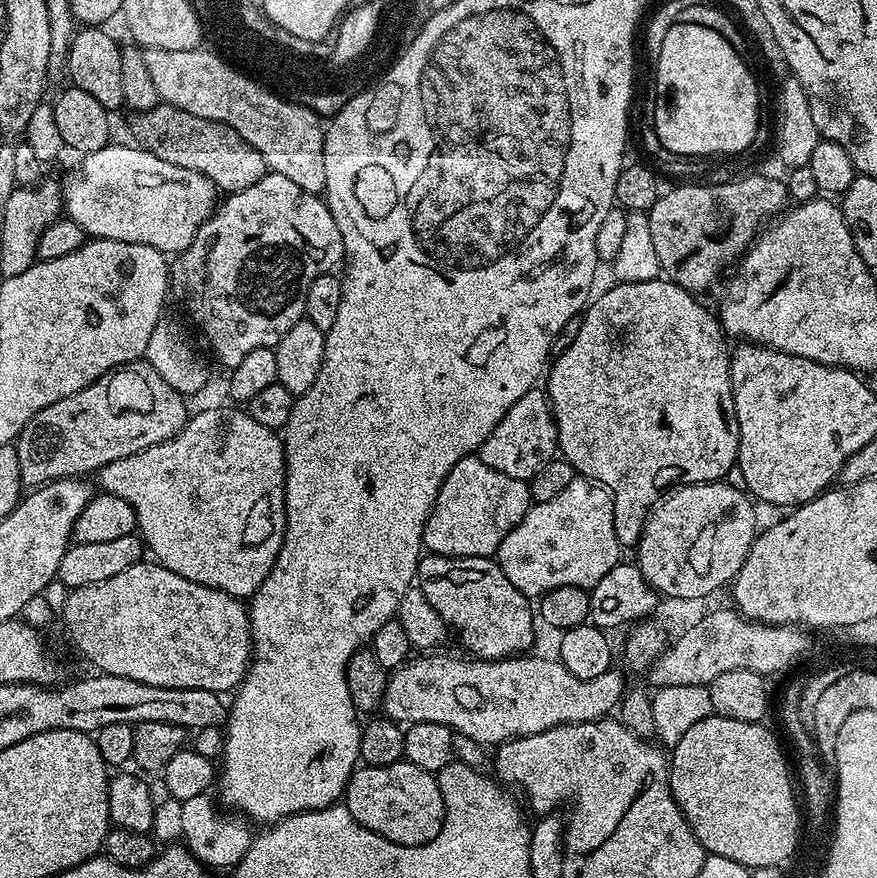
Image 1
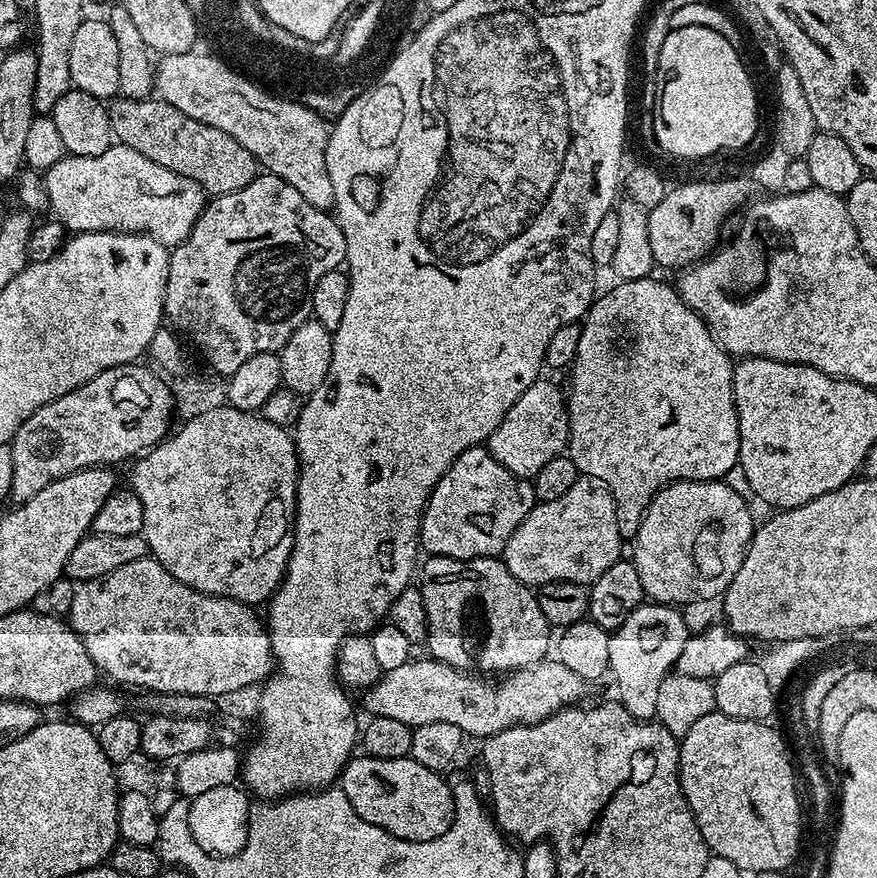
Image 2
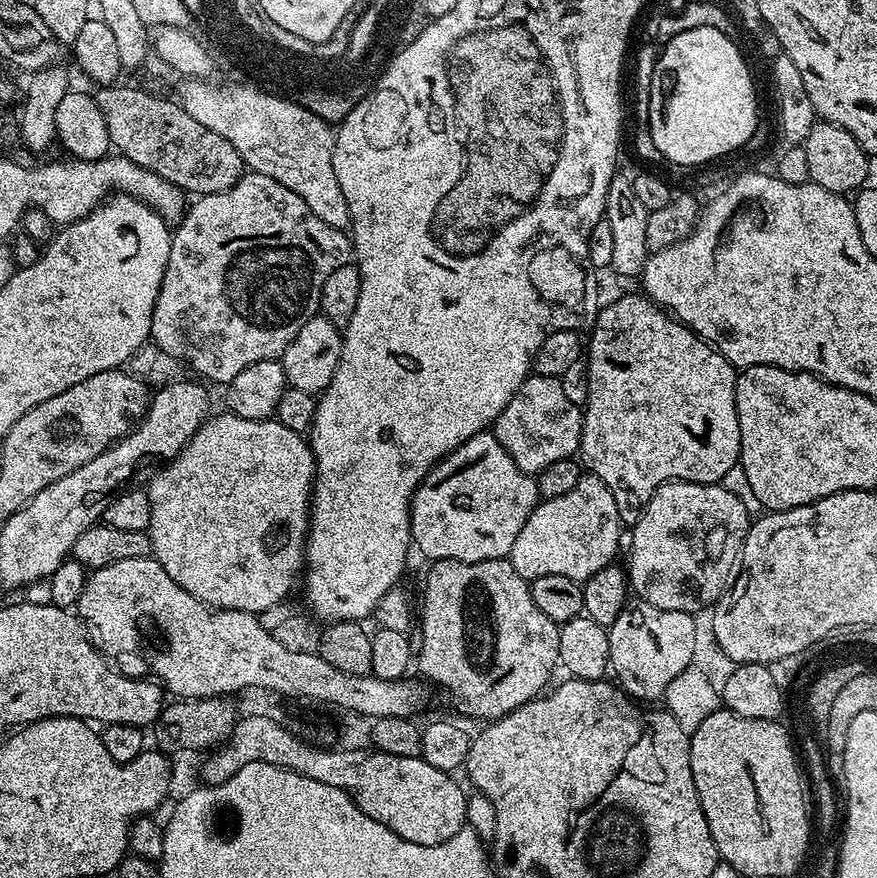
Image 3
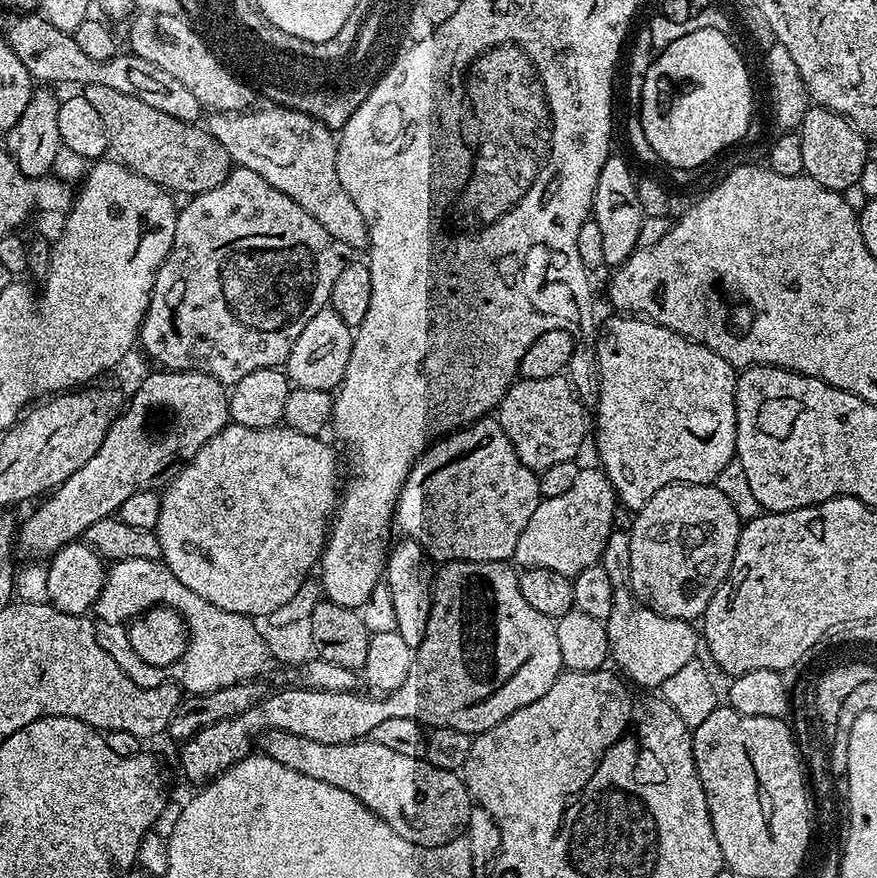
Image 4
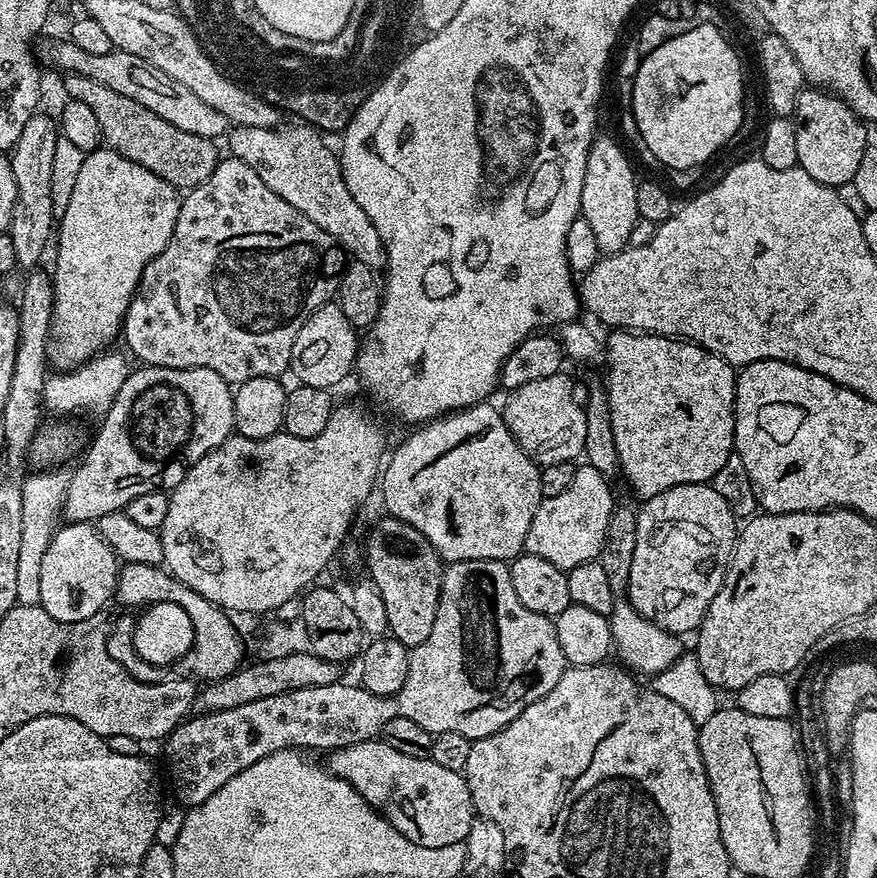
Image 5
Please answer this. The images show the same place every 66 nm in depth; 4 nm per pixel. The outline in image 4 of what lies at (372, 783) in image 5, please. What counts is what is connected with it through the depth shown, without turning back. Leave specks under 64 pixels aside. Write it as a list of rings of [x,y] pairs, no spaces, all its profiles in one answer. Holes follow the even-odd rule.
[[[269,728],[267,732],[259,733],[258,748],[263,755],[274,758],[274,762],[282,762],[282,766],[290,766],[290,770],[306,774],[306,778],[318,778],[318,782],[338,786],[338,790],[354,794],[358,802],[362,802],[374,815],[385,820],[394,834],[423,848],[439,848],[440,845],[457,839],[468,820],[468,812],[474,805],[468,795],[468,787],[457,773],[442,770],[428,763],[427,759],[405,758],[402,754],[389,750],[387,746],[378,746],[378,742],[370,738],[352,740],[348,744],[323,744],[310,738],[302,738],[298,734],[290,734],[286,730]]]

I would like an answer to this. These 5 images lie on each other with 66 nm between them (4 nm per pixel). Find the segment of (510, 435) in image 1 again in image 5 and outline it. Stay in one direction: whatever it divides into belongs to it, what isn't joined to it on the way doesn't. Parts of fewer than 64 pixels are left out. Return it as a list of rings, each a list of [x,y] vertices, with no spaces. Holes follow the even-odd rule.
[[[567,371],[550,374],[550,378],[537,378],[507,393],[508,401],[502,404],[504,421],[514,434],[518,446],[537,466],[554,462],[575,461],[584,450],[586,442],[586,414],[581,401],[576,401],[572,380]]]

